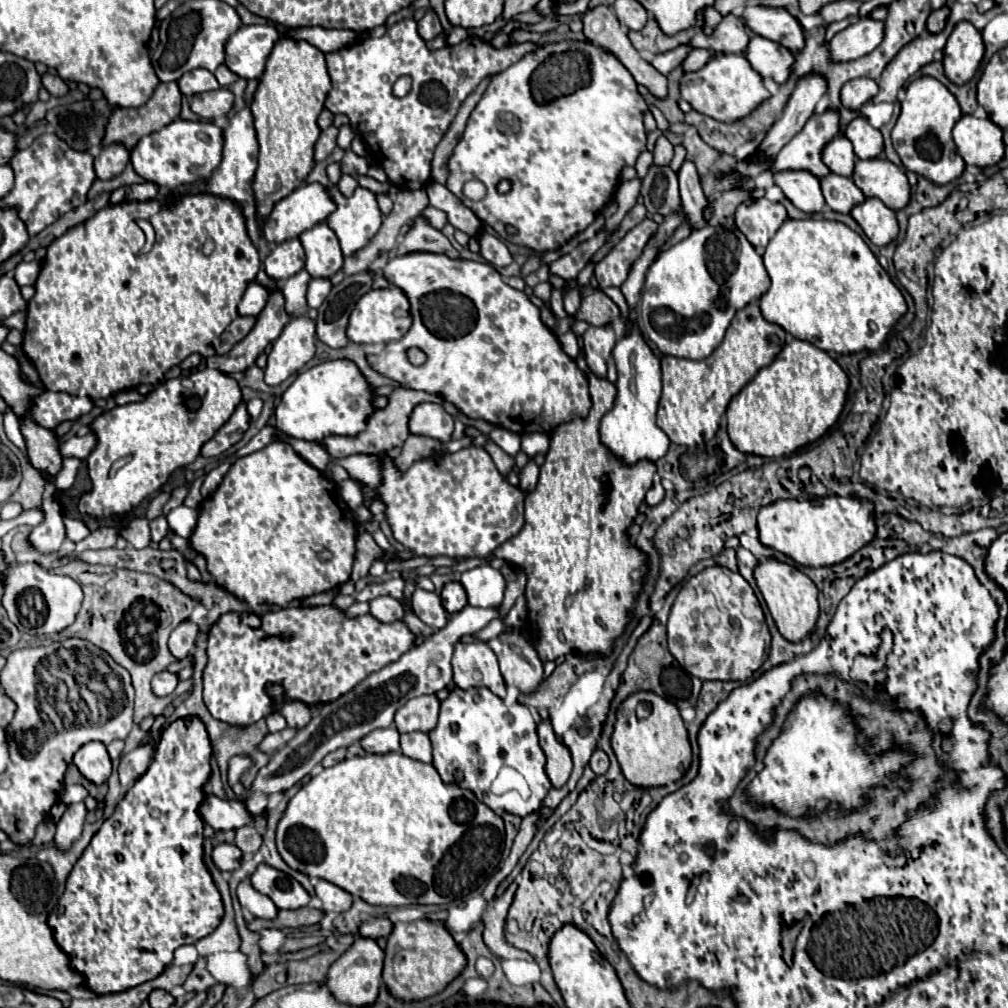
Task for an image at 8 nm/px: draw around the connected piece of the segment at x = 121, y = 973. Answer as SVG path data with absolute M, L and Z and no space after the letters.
M197 717L173 721L171 725L167 725L167 729L163 729L161 739L159 739L155 753L153 753L153 761L147 767L147 771L123 795L123 799L117 803L113 815L103 821L101 829L93 835L89 847L83 851L83 855L75 863L75 867L67 879L65 893L59 899L53 913L49 915L49 927L53 929L53 937L55 937L57 945L71 957L71 967L85 977L85 985L91 991L95 991L99 995L119 993L119 991L137 987L149 979L155 979L165 967L171 965L173 951L177 947L187 945L187 943L195 943L195 941L207 937L219 925L219 921L223 917L223 901L221 901L221 895L213 883L213 877L211 877L211 873L203 861L203 839L205 837L203 837L203 819L199 817L199 805L203 803L203 797L205 797L203 785L209 781L209 775L211 775L211 743L209 743L209 735L205 731L205 725Z

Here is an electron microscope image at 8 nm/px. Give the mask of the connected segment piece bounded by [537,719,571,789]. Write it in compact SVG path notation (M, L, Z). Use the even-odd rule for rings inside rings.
M543 719L537 727L539 733L539 743L541 749L545 753L545 769L547 769L547 777L551 781L551 785L555 789L559 789L559 785L565 785L569 775L571 775L571 755L569 749L555 737L551 725L547 719Z

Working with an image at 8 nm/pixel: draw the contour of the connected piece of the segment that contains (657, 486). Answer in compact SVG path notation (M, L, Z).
M659 477L653 481L653 487L647 491L647 497L645 497L645 501L647 501L647 505L657 505L657 503L661 503L663 501L663 497L665 497L665 489L663 489L663 485L661 485L661 481L659 481Z

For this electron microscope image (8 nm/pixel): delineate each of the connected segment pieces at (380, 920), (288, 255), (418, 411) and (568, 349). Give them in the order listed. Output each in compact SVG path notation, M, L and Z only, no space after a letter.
M377 917L377 919L371 919L371 921L361 923L359 931L361 931L363 937L379 939L379 937L387 937L393 931L393 923L387 917Z
M289 239L283 243L277 243L275 249L265 257L263 267L269 277L277 281L285 281L287 277L299 273L303 269L303 245L299 239Z
M423 403L411 413L411 435L423 435L447 443L453 433L453 417L439 403Z
M569 331L569 333L565 333L565 335L561 335L559 337L559 341L561 341L561 345L563 345L563 351L569 355L569 357L577 357L579 355L579 341L577 341L577 337L575 337L575 333L573 331Z

